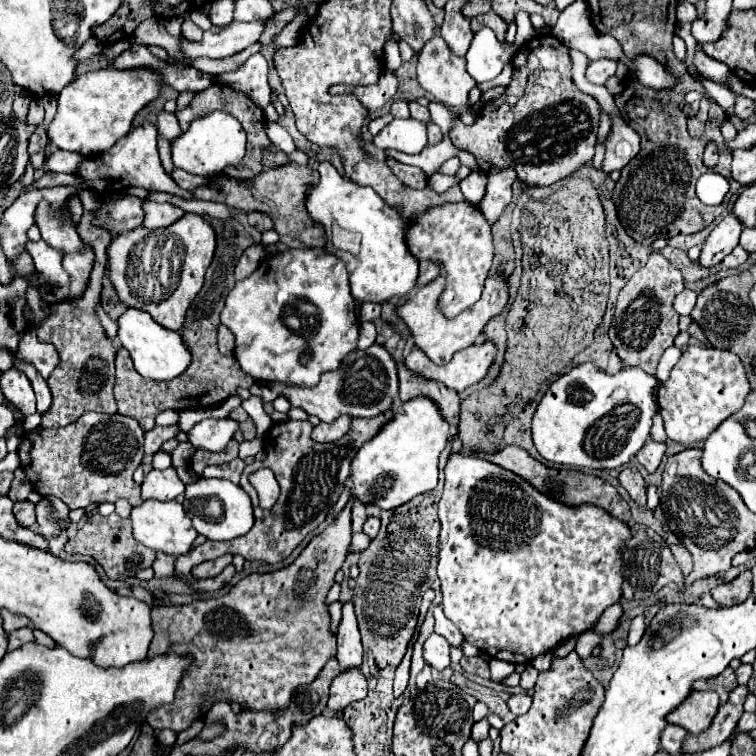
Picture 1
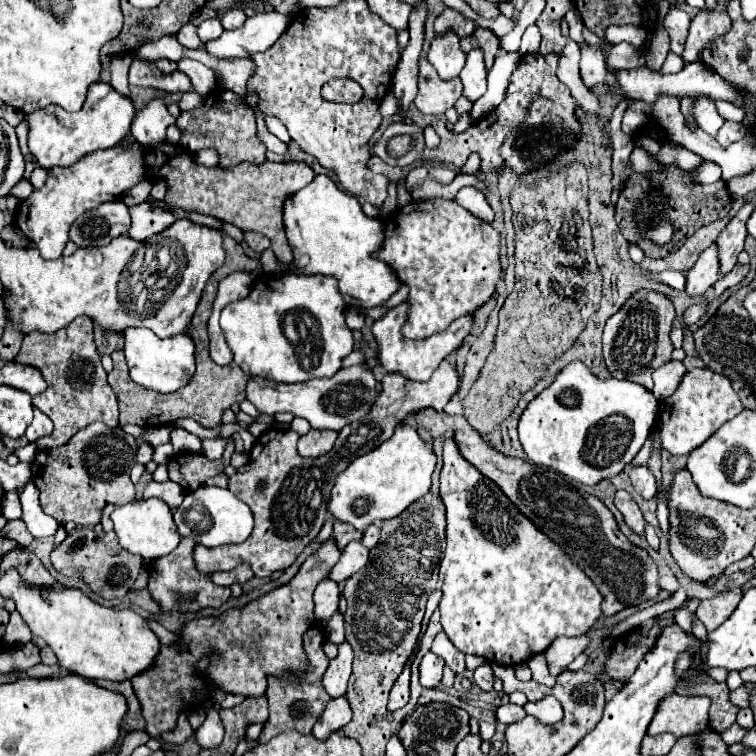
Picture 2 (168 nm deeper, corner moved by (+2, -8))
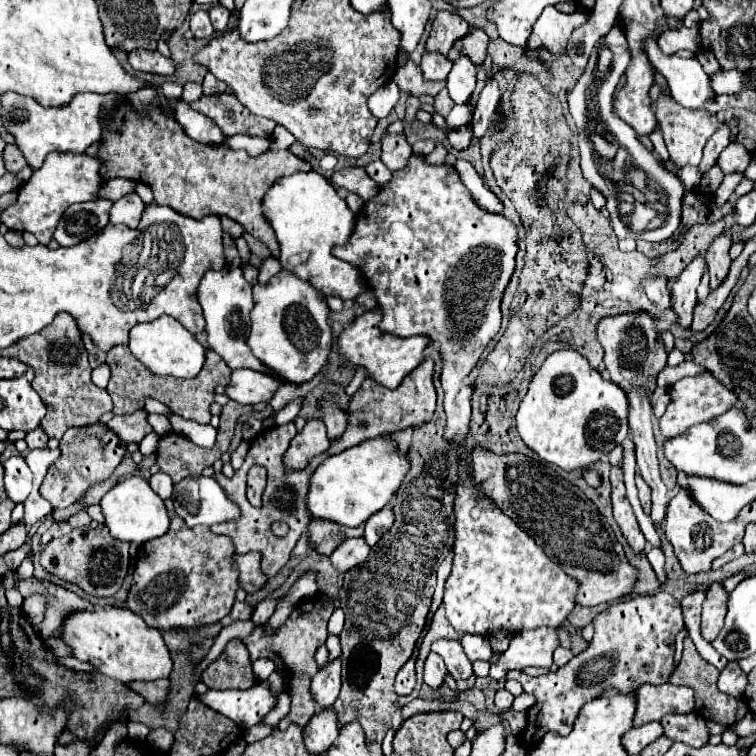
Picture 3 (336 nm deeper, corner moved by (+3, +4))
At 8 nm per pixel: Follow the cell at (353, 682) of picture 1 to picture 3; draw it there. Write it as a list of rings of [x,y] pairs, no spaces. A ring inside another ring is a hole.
[[[332,708],[316,712],[312,716],[312,720],[306,724],[306,728],[304,728],[304,746],[310,754],[326,752],[332,746],[332,742],[336,740],[340,726],[338,726],[336,716],[332,712],[334,712]]]

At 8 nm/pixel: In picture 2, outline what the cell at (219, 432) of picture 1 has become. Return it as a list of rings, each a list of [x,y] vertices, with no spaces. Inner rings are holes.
[[[177,428],[171,432],[171,444],[175,448],[175,454],[181,452],[193,452],[193,454],[203,454],[201,438],[193,436],[191,432],[185,432],[183,428]]]

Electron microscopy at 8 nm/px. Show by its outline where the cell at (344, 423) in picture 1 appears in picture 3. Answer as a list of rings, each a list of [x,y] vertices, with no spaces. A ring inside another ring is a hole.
[[[308,420],[304,430],[292,438],[290,448],[284,454],[284,470],[294,472],[306,468],[314,456],[324,454],[328,448],[330,440],[326,436],[324,422]]]

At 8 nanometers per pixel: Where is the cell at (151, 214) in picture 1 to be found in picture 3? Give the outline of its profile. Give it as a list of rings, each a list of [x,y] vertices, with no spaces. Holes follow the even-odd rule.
[[[126,194],[116,204],[112,204],[110,224],[126,224],[128,228],[136,228],[140,222],[140,214],[144,210],[144,202],[138,194]]]

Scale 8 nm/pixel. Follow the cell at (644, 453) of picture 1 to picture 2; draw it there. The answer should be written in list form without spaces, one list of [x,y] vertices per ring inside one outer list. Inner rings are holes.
[[[635,466],[629,470],[629,478],[633,482],[633,488],[643,496],[643,498],[653,498],[657,492],[657,480],[651,472],[649,466]]]

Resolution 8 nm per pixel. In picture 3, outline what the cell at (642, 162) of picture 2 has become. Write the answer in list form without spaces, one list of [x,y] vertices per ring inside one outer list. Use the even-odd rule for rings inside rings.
[[[668,166],[672,172],[676,172],[682,180],[684,180],[684,184],[686,184],[686,188],[694,188],[694,186],[698,186],[700,184],[700,172],[698,172],[698,168],[692,168],[692,166],[684,166],[682,170],[676,170],[674,166]]]

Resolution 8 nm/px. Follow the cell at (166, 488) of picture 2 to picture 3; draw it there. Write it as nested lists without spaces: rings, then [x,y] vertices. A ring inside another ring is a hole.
[[[158,472],[158,474],[154,474],[154,476],[150,478],[150,486],[152,486],[152,490],[154,490],[162,500],[170,498],[170,496],[172,496],[172,490],[174,490],[174,482],[170,480],[168,474],[162,474],[162,472]]]

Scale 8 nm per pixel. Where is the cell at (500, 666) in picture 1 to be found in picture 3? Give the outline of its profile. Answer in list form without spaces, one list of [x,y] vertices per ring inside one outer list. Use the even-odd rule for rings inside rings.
[[[536,628],[518,632],[500,660],[490,666],[490,676],[500,680],[508,670],[523,670],[528,666],[550,668],[552,652],[558,648],[556,628]]]

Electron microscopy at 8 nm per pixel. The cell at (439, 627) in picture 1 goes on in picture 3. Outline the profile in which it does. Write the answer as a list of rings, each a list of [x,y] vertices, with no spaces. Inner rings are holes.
[[[436,640],[436,644],[432,644],[432,652],[442,656],[444,664],[448,668],[448,674],[454,680],[468,680],[472,676],[472,662],[464,654],[460,642]]]

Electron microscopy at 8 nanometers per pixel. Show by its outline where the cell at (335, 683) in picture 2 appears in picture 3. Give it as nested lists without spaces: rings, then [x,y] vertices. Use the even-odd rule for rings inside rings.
[[[334,660],[318,670],[318,674],[312,678],[310,692],[318,704],[318,710],[326,710],[334,704],[340,692],[340,660]]]

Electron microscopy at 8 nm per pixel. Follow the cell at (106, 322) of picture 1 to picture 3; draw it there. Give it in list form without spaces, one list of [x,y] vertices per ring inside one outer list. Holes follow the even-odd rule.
[[[102,364],[102,366],[98,366],[98,368],[92,372],[92,382],[94,382],[98,388],[106,388],[108,380],[110,380],[108,364]]]

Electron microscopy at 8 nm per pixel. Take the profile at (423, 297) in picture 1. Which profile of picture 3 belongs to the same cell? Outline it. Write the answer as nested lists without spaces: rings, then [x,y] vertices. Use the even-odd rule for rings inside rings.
[[[378,310],[364,312],[358,316],[348,328],[344,328],[338,336],[338,354],[344,366],[352,370],[366,370],[366,378],[376,380],[376,384],[384,388],[398,388],[398,384],[404,380],[408,372],[412,372],[422,360],[424,360],[424,348],[428,344],[426,336],[414,336],[414,338],[398,338],[392,334],[382,334],[378,328],[382,314]]]

